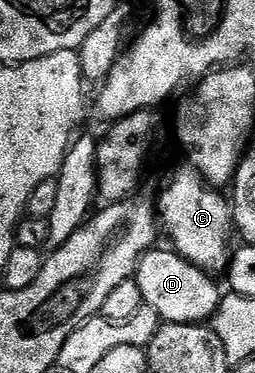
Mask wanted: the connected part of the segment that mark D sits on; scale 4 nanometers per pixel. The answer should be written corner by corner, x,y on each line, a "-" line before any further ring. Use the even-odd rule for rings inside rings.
153,247
144,253
140,258
140,265
136,267
136,275
134,277
138,290
142,290
142,298
147,307
153,308
160,316
161,321
170,324
198,324
201,322
211,321
216,314
216,309
220,307
222,299
222,291
215,284
213,277
209,273
204,272
201,268
196,268
191,264
185,256
181,256
175,250

